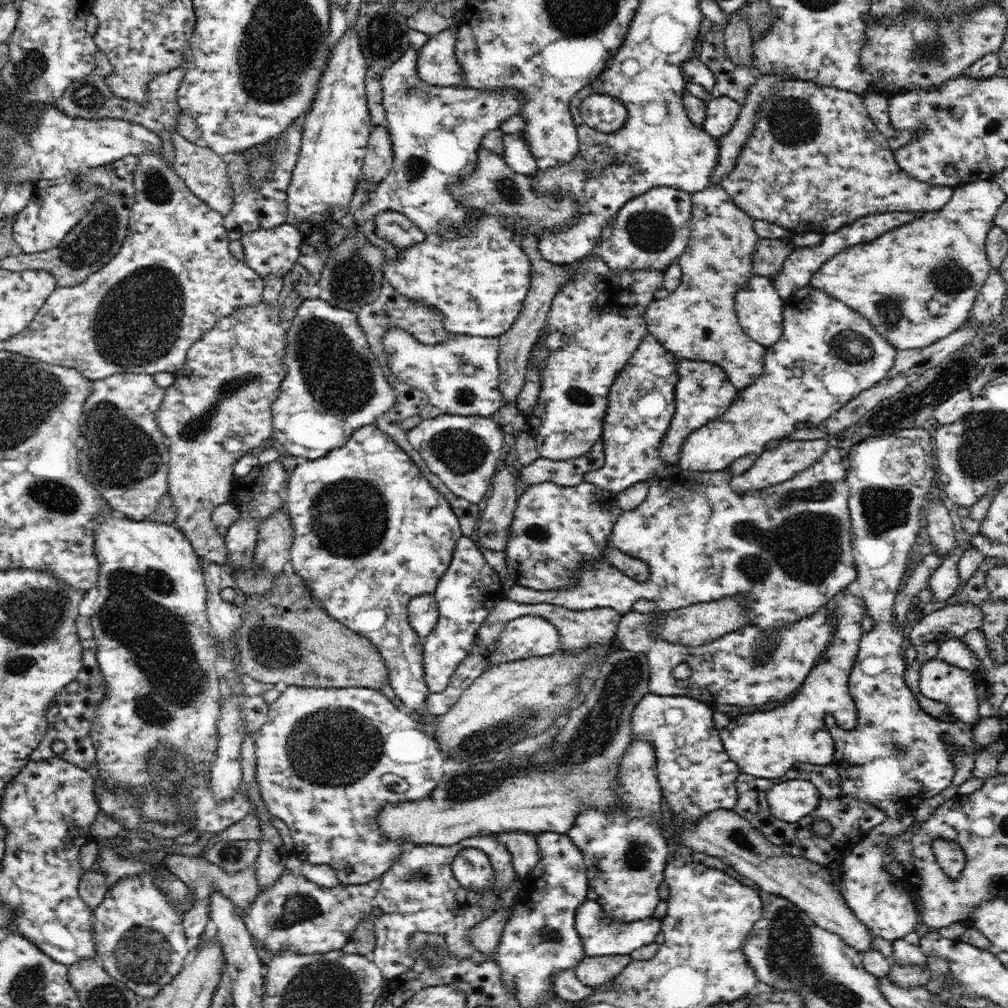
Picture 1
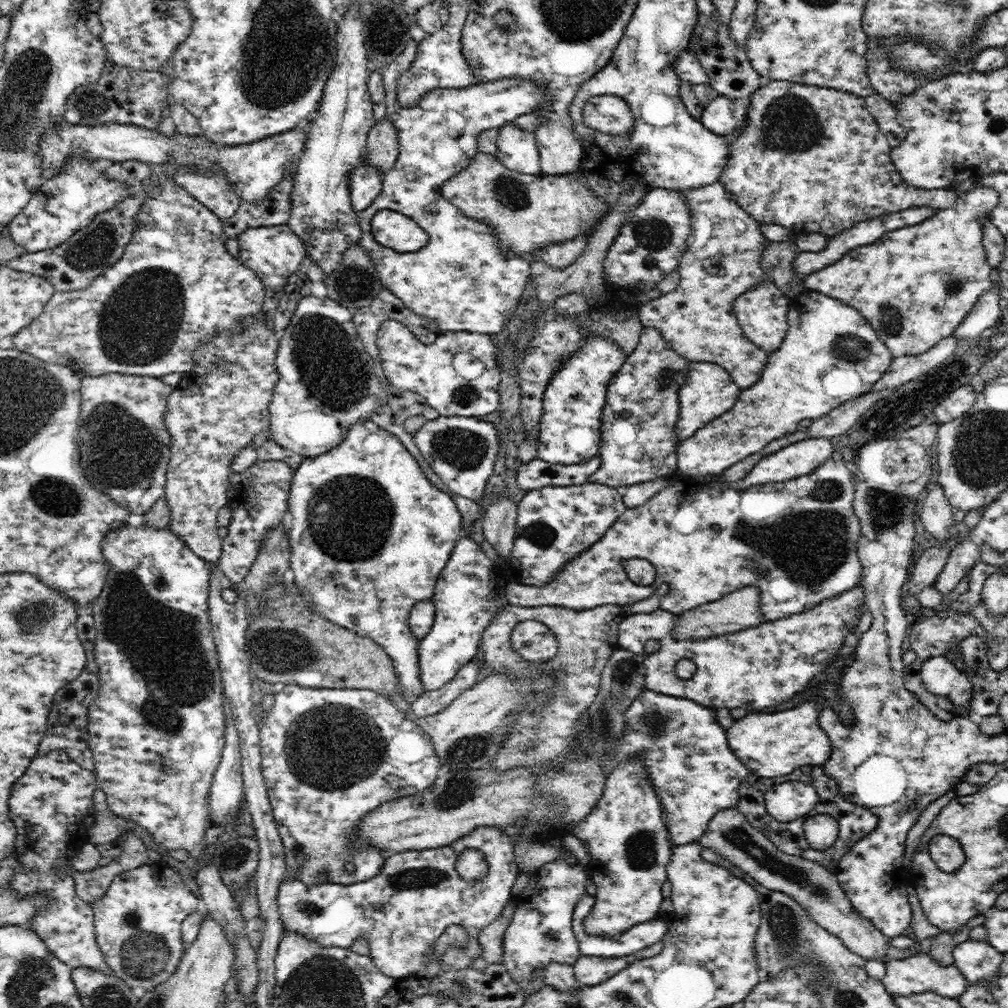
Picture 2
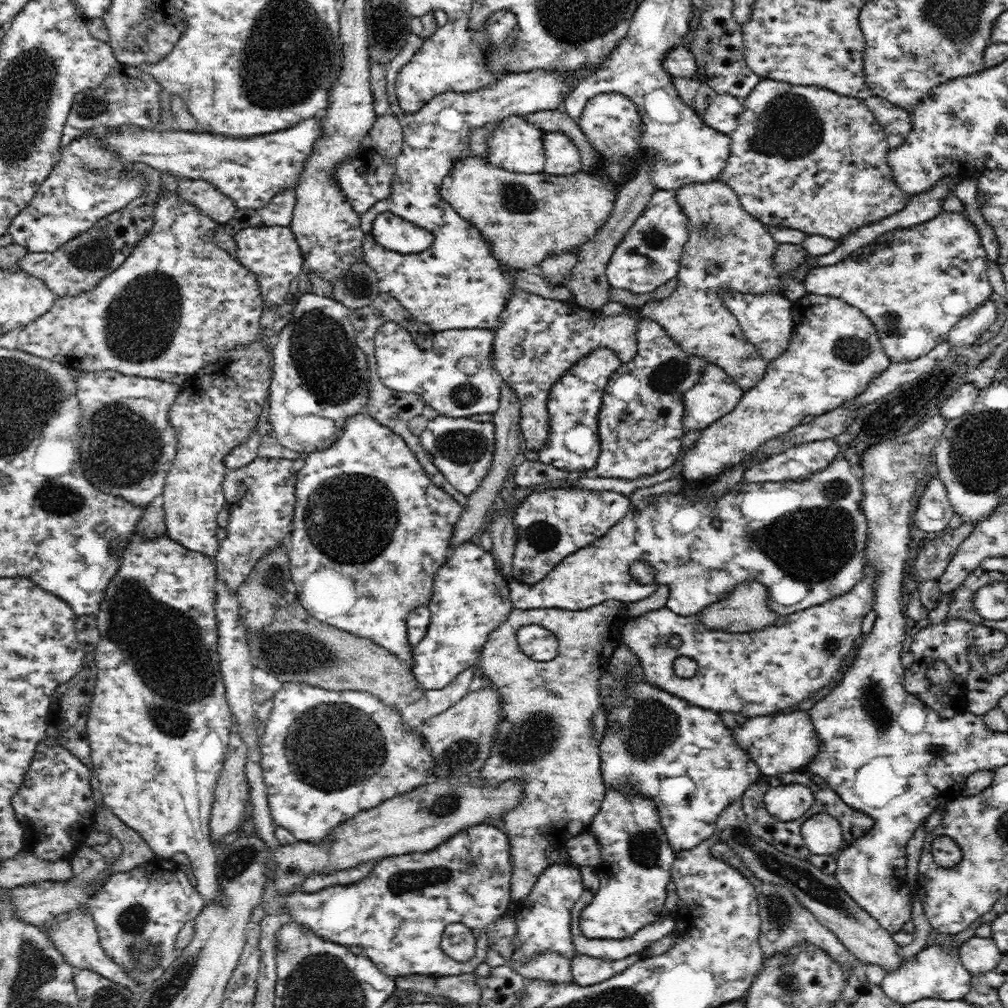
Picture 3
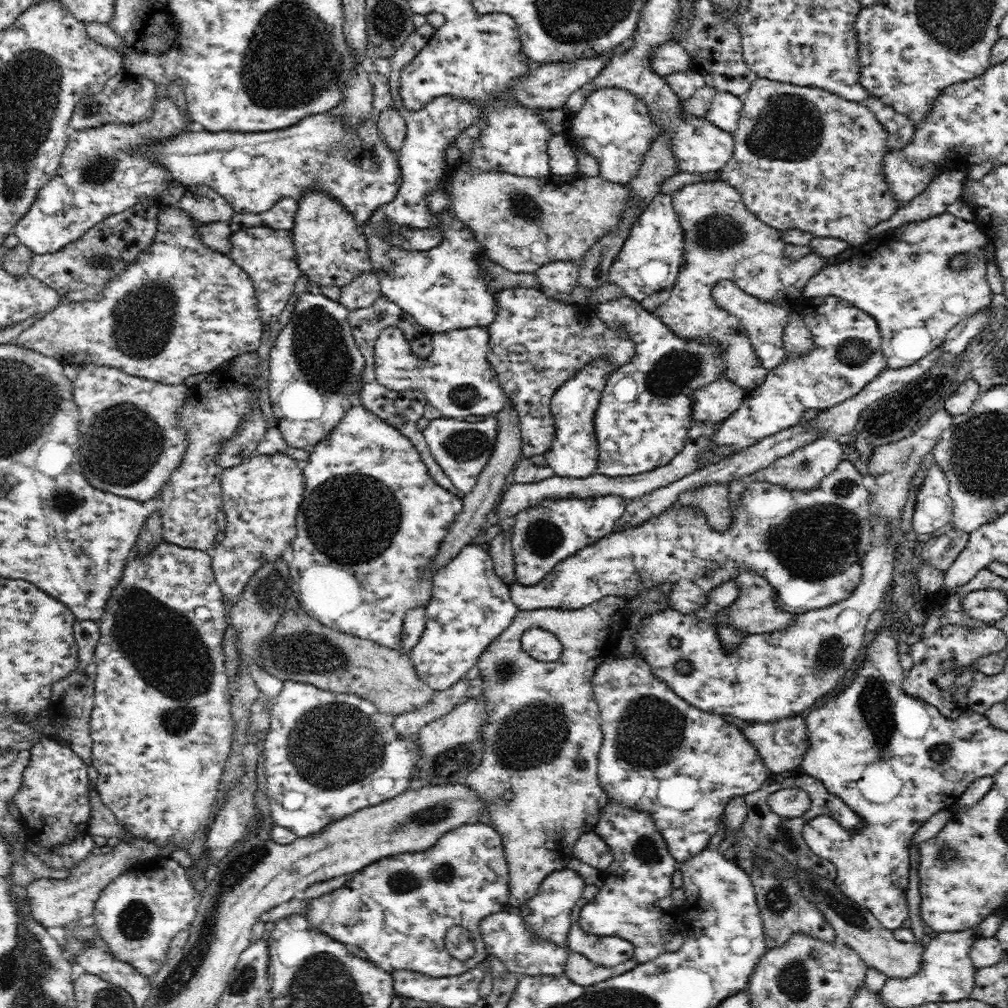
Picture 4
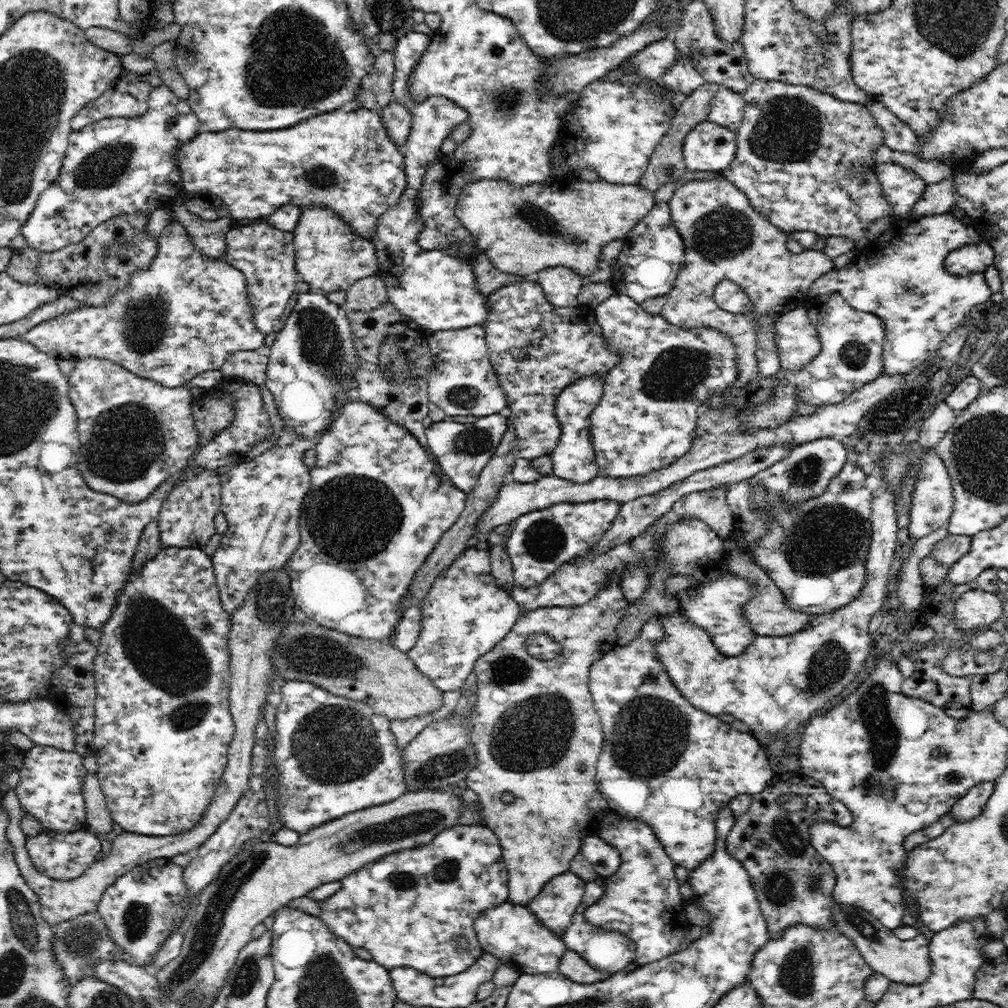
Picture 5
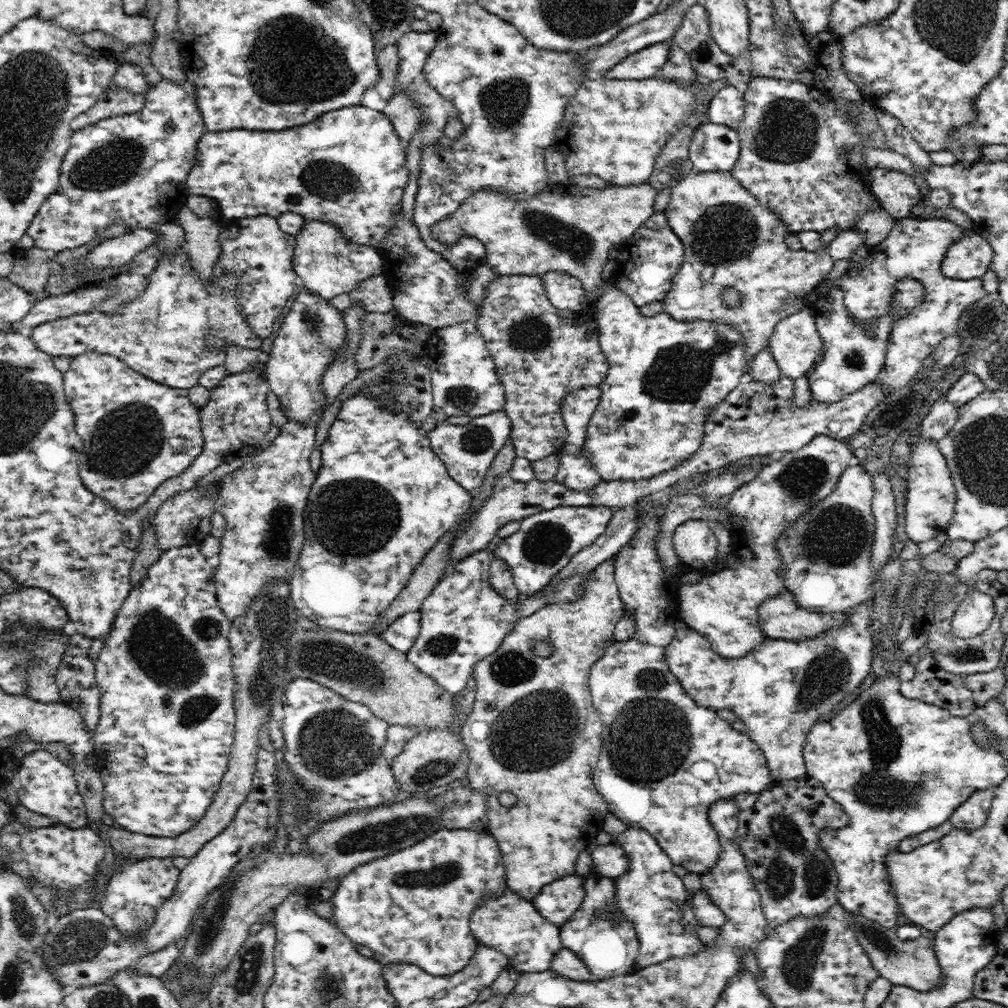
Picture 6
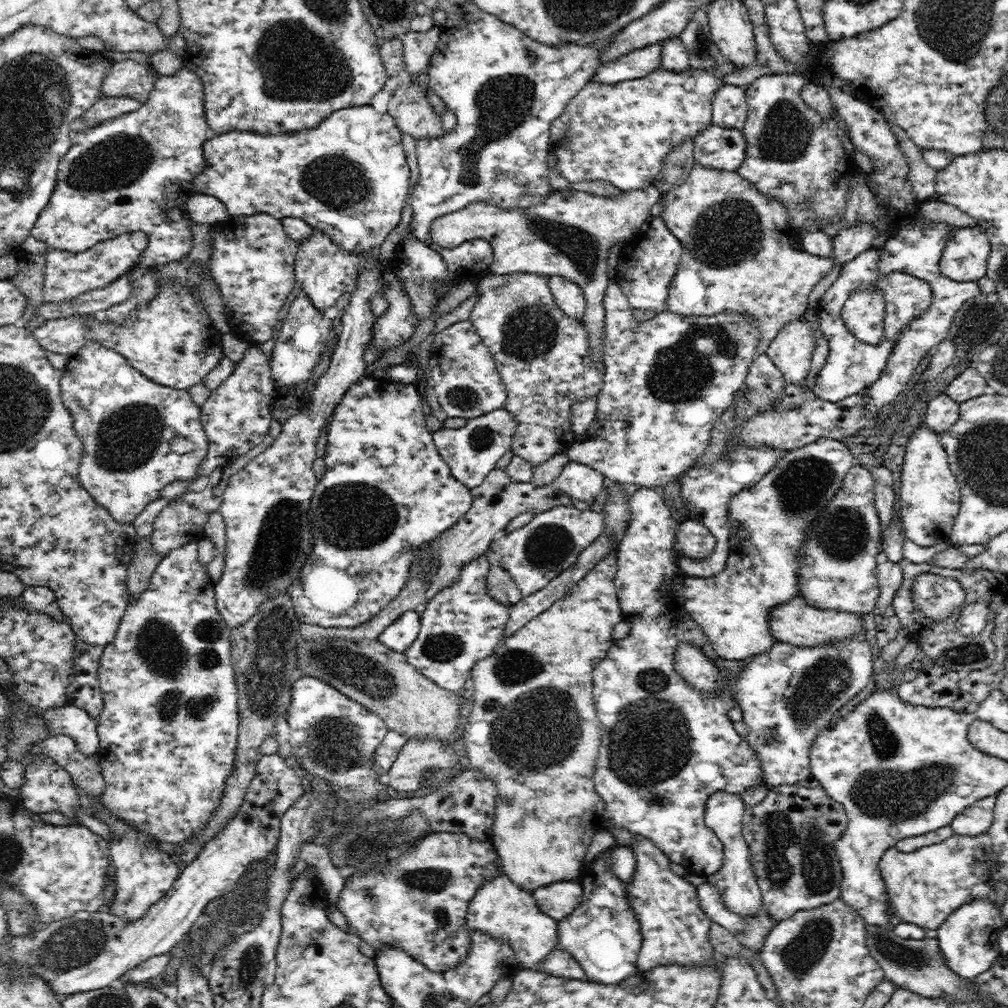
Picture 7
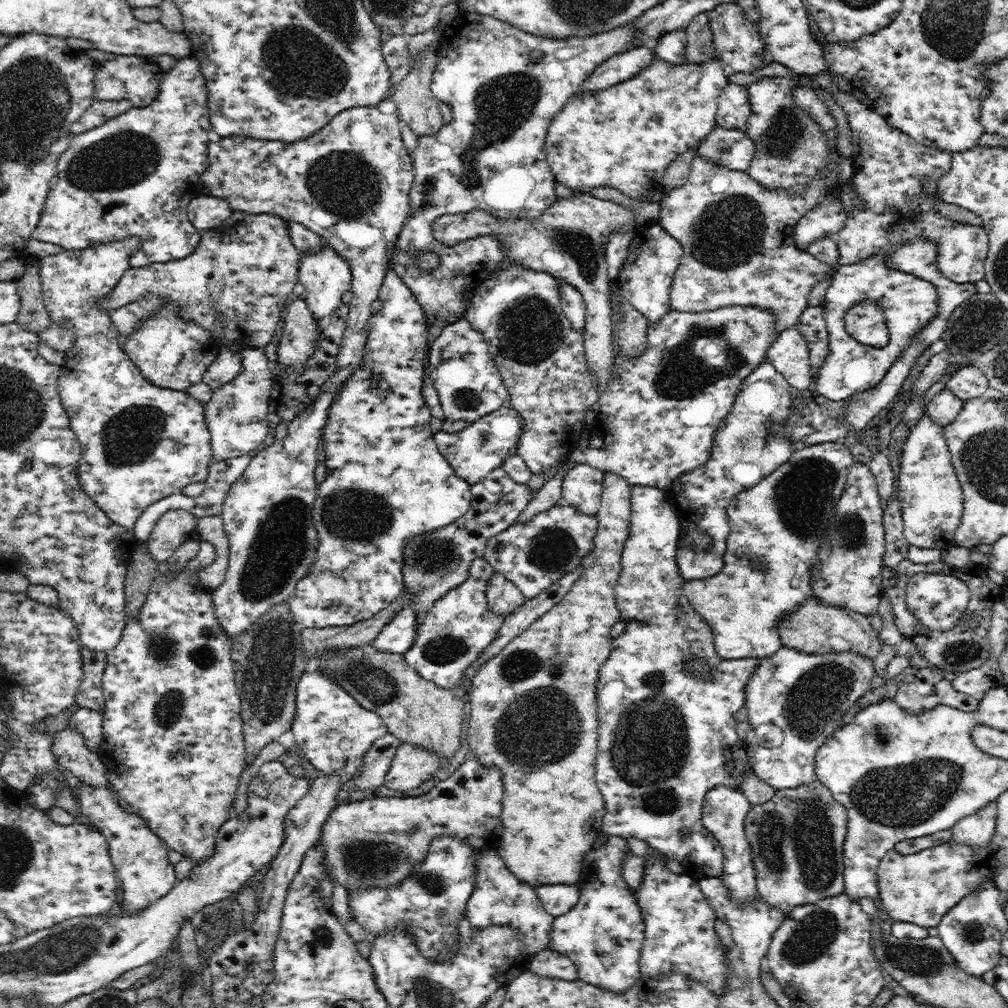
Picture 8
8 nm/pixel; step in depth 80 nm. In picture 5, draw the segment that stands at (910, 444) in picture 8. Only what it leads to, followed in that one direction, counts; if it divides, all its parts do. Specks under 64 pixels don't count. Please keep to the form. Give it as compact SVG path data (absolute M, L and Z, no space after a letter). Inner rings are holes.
M933 449L925 450L921 459L919 459L918 466L920 469L916 473L915 489L911 496L909 517L909 534L914 540L928 536L930 532L946 526L954 506L950 475L940 456Z

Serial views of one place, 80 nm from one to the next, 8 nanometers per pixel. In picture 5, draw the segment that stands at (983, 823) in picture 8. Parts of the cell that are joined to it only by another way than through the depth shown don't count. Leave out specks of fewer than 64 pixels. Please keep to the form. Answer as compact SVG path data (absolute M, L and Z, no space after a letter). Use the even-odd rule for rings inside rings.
M989 781L971 787L970 791L951 808L956 823L966 823L980 816L990 796L994 793L995 782Z

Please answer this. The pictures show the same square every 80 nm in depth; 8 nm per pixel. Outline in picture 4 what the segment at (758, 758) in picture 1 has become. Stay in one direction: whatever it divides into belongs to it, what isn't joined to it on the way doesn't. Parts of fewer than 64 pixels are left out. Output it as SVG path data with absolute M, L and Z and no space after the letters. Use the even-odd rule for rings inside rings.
M795 716L795 718L786 718L778 722L754 720L748 722L741 731L742 735L746 736L746 739L758 749L758 753L760 753L760 757L764 760L764 765L770 774L780 774L801 767L809 741L804 718Z

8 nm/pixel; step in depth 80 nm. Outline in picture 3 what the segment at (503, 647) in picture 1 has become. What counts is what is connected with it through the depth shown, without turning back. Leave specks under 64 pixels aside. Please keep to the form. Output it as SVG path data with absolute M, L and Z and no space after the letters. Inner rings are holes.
M526 624L516 632L519 649L532 661L551 661L558 656L556 635L538 624Z

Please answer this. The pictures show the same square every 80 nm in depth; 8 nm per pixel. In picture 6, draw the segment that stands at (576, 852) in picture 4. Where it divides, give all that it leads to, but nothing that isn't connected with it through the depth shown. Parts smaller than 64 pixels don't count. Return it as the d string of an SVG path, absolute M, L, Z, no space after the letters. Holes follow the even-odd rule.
M614 842L592 847L591 857L593 859L593 868L601 875L611 879L622 876L628 868L626 851Z

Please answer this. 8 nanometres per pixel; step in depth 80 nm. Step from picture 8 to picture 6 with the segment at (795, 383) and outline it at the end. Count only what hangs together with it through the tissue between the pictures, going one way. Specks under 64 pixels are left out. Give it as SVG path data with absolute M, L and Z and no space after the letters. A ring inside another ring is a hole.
M807 306L776 325L774 332L772 332L769 346L770 353L772 353L772 357L778 363L778 368L781 370L782 375L790 377L792 380L807 375L807 371L812 369L816 357L823 353L823 341L819 336L814 316Z

